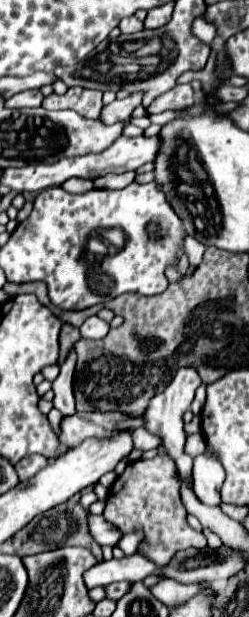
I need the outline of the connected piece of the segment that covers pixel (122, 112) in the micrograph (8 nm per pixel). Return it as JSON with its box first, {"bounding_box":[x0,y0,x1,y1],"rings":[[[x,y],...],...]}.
{"bounding_box":[99,94,141,126],"rings":[[[131,94],[123,100],[115,100],[109,106],[105,106],[105,110],[101,110],[99,122],[105,126],[125,122],[131,116],[131,112],[135,110],[135,106],[139,106],[139,104],[141,104],[141,94]]]}

